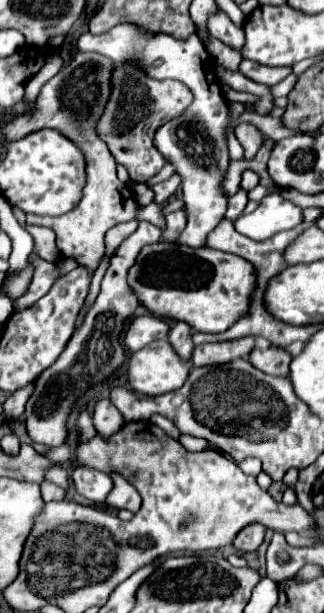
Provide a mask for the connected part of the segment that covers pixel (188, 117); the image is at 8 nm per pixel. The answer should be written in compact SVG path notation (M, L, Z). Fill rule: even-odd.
M122 23L110 29L110 33L98 35L98 37L90 37L90 33L80 35L78 37L78 49L80 51L98 51L108 55L116 65L136 65L138 69L142 69L148 77L156 79L156 81L164 81L164 79L176 79L180 83L184 83L194 99L190 103L190 107L166 121L154 135L154 147L164 155L164 159L168 163L174 163L176 173L180 175L182 183L182 193L184 193L184 207L186 207L186 215L188 215L188 223L184 227L184 231L178 237L178 243L184 245L192 245L192 247L200 247L204 245L204 237L222 221L226 207L228 207L228 197L224 193L224 189L220 187L228 169L228 145L226 145L226 127L230 125L232 129L236 129L236 125L240 123L252 123L256 125L260 131L264 131L270 139L284 139L284 137L292 137L296 135L296 131L286 129L282 125L280 119L272 117L272 115L256 115L256 113L248 113L244 111L234 123L230 121L230 109L228 109L228 101L222 95L222 85L218 83L214 69L212 69L212 57L206 51L204 43L200 41L198 33L192 33L188 39L174 39L172 35L166 33L148 33L146 29L142 29L140 25L134 23ZM180 129L186 129L188 137L192 139L192 145L184 143L180 139Z

